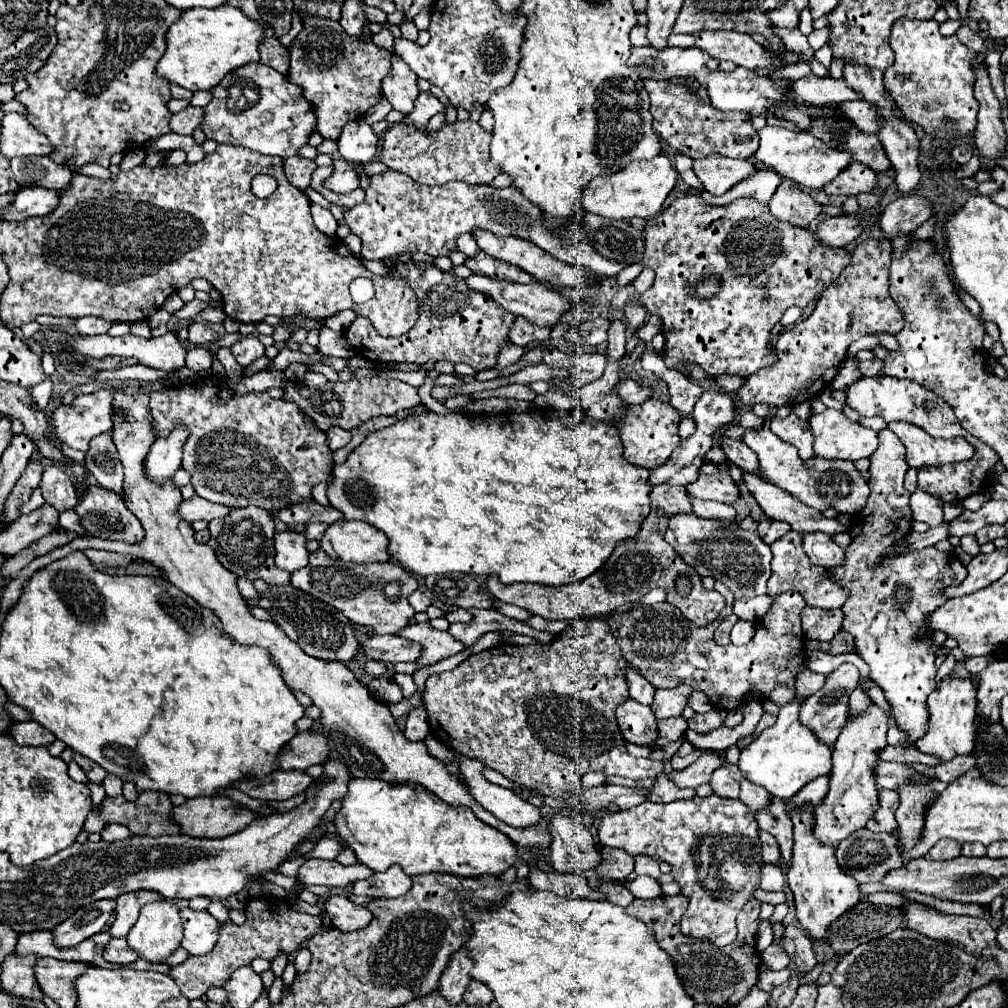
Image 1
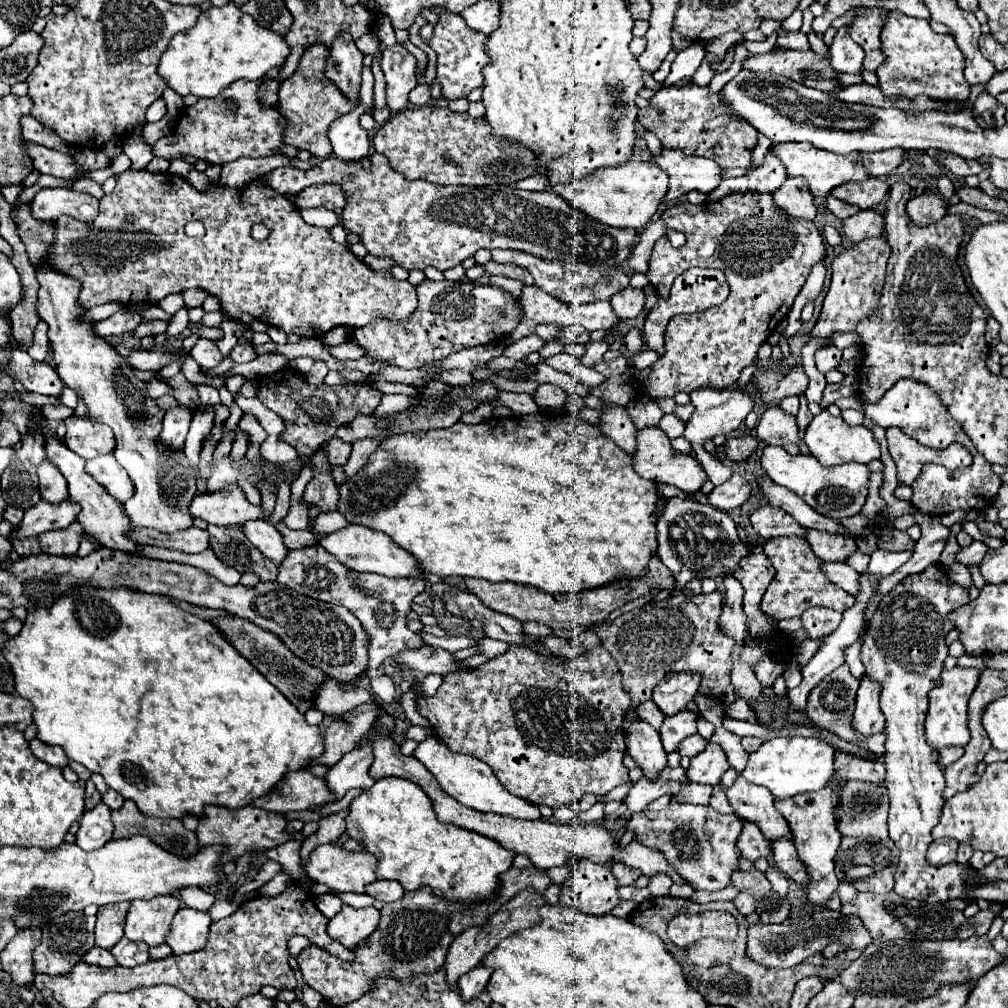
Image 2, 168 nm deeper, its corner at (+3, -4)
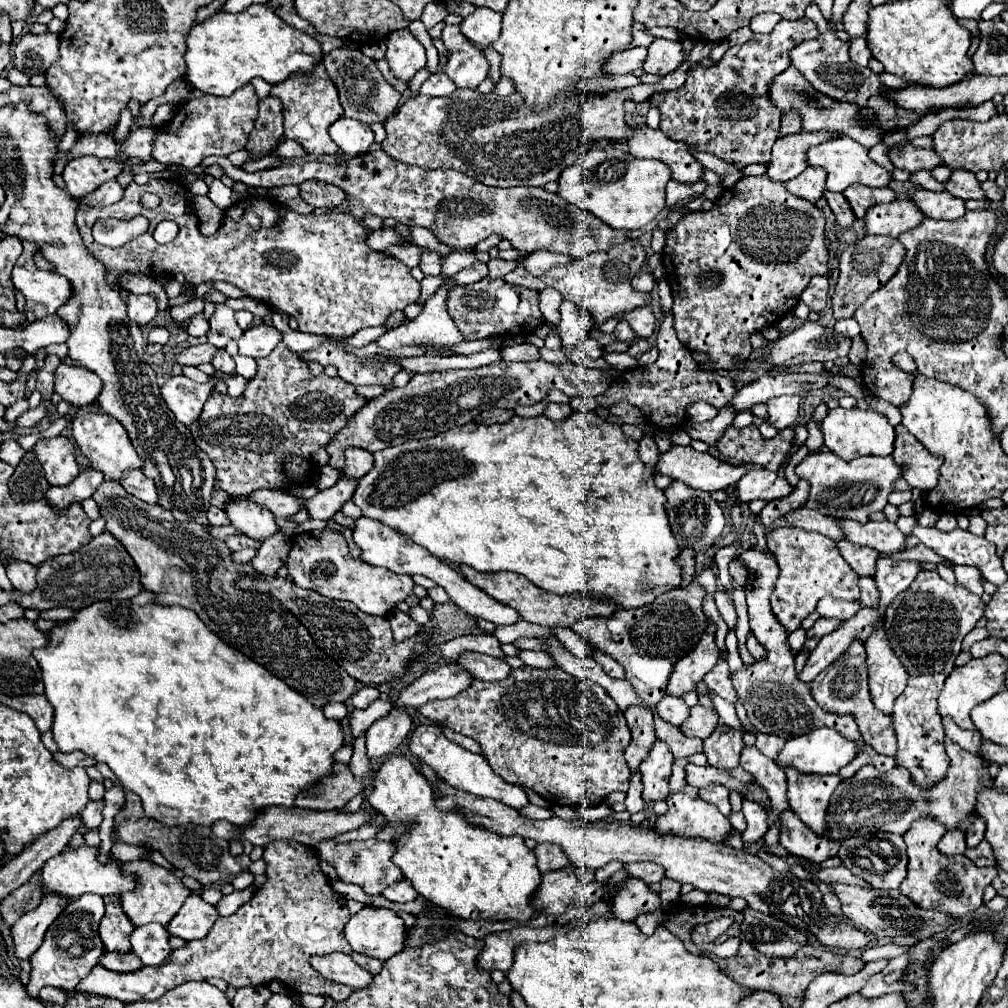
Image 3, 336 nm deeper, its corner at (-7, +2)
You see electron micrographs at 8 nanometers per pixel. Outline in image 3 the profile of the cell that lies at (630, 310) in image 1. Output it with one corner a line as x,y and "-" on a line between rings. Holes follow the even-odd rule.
643,270
643,272
637,272
635,280
631,280
631,286
633,286
635,290
639,290
639,292
651,292
653,286
655,286
655,278
653,278
651,272

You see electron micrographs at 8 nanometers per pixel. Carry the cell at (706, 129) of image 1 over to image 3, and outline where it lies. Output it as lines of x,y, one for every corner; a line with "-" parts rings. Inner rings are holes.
809,18
799,20
781,20
773,32
769,34
753,34
753,38
741,46
733,46
725,52
725,58
721,58
713,66
701,66
695,64
695,68
689,72
687,82
673,92
659,92
653,96
653,102
659,104
661,110
661,124
659,130
667,134
671,140
685,142
701,152
715,154
739,168
745,168
749,164
769,164
771,160
771,148
775,144
777,132
779,132
779,118
781,112
771,104
769,98
769,86
773,84
775,76
791,66
789,52
791,48
799,46
803,40
813,40
819,36
819,28

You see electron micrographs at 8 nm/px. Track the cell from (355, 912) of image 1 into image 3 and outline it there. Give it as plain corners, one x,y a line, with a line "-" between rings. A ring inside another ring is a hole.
365,906
347,922
345,938
355,952
385,962
405,948
407,928
393,910

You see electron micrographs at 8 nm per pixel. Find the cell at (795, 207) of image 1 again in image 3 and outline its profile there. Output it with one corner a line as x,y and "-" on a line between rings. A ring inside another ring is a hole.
809,166
797,178
787,182
787,190
791,194
801,196
801,198
805,198
805,200
815,204
825,192
825,178
827,178
827,172
823,172
823,168

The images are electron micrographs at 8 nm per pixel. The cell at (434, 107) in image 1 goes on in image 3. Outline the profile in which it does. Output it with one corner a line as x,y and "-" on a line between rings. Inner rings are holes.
443,70
429,76
421,86
421,94
425,96
449,96
453,90
455,90
455,84
449,80
449,76

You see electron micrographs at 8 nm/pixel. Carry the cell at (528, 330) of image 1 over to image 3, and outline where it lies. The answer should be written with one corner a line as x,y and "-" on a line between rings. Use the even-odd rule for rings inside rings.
515,344
501,348
501,356
507,362
533,362
539,360
539,350
533,344

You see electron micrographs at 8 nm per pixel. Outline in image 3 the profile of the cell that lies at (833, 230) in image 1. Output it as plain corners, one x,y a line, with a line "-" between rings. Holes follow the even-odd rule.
893,200
889,204
877,204
865,216
867,234
885,234
901,236
911,228
917,228
923,222
923,212
911,200

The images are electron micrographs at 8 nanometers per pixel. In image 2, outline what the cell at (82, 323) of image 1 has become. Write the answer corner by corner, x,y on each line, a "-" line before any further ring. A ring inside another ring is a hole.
121,308
119,312
115,312
113,316
99,320
93,324
93,332
99,338
107,338
107,336
121,336
125,332
131,332
137,324
141,322
141,316
129,308

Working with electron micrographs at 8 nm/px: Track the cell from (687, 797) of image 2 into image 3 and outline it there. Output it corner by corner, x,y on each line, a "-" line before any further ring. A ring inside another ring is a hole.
707,786
699,790
699,796
711,804
715,804
725,816
731,814
731,804
729,804
729,790
723,786

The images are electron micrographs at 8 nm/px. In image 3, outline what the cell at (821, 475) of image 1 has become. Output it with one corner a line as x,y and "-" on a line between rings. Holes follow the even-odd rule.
819,452
819,454
809,454
797,466
797,476
809,480
811,484
807,508
819,510
831,518
867,522
871,512
883,510
883,506
887,504
887,496
893,492
895,482
903,476
903,466
897,464
893,456
887,458
863,456
845,462
833,452

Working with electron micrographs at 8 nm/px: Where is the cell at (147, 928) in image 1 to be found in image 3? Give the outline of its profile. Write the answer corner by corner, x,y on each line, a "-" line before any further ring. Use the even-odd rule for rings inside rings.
141,860
135,862
127,862
121,866
123,876
133,876
135,878
135,890
131,892
123,892
119,894
123,912
127,914
127,918
135,924
135,926
143,926
149,922
159,922
163,926
169,924
169,920
179,912
179,908
183,906
185,898
191,894
189,888
185,888
181,884
179,878
175,878
175,874
171,874
167,868
157,866
157,864
141,864

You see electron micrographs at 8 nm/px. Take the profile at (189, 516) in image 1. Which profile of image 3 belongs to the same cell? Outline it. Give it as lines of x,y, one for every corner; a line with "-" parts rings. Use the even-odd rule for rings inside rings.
259,490
259,492
253,492
249,498
255,500
257,504
269,508
279,518
297,514
305,504
305,498
297,498
285,490

